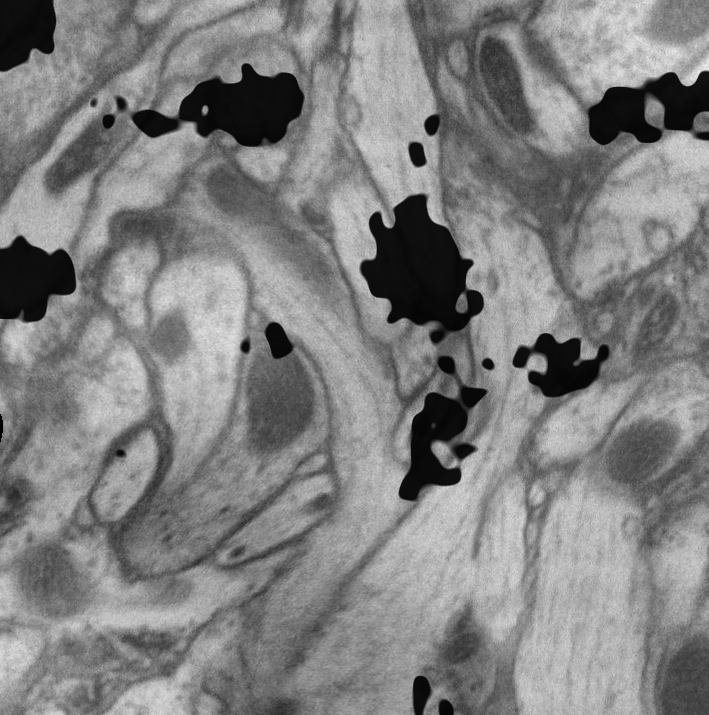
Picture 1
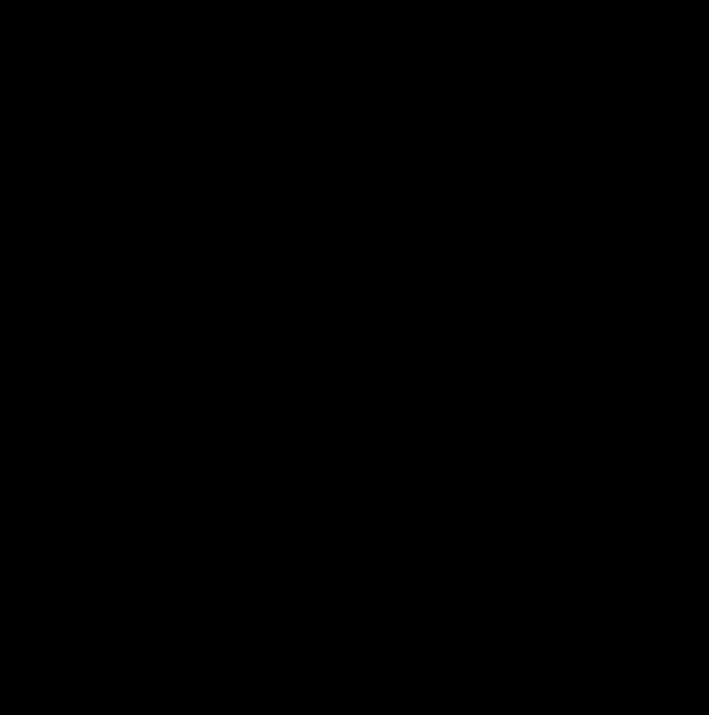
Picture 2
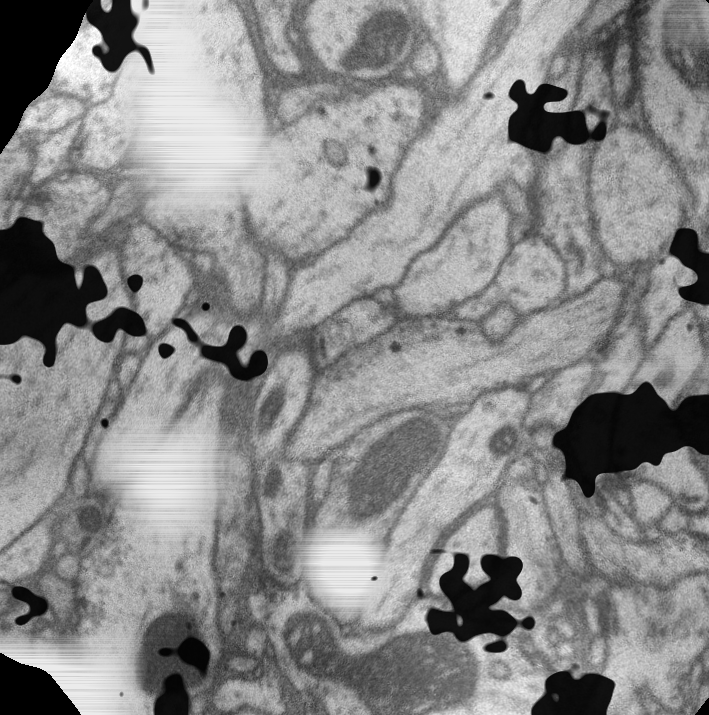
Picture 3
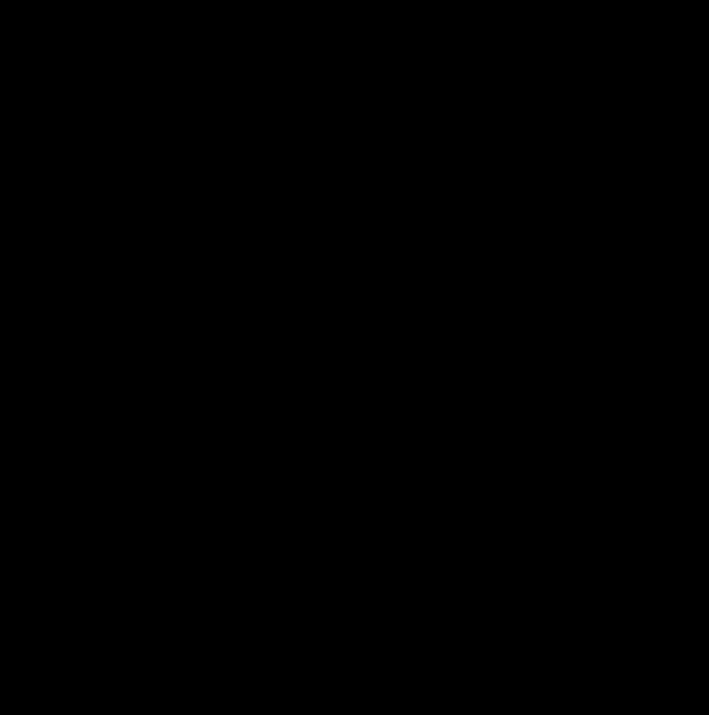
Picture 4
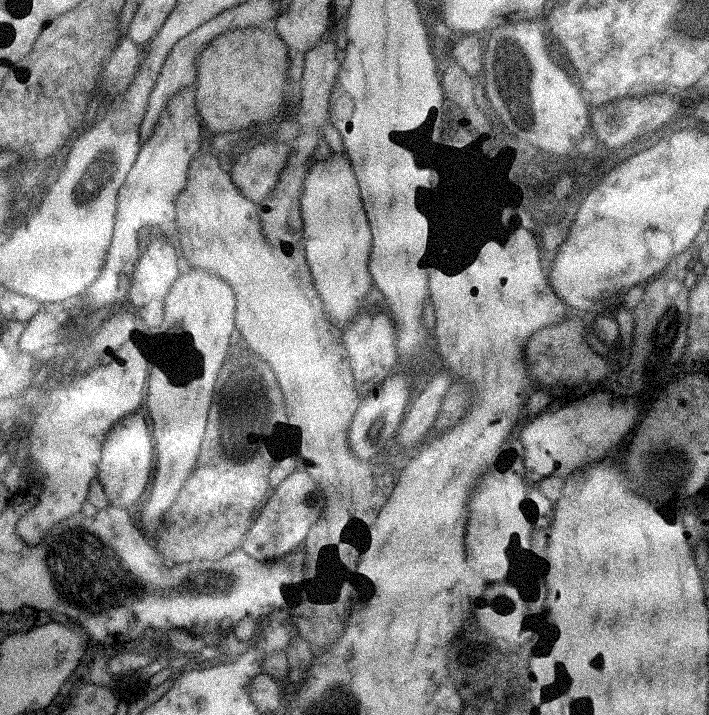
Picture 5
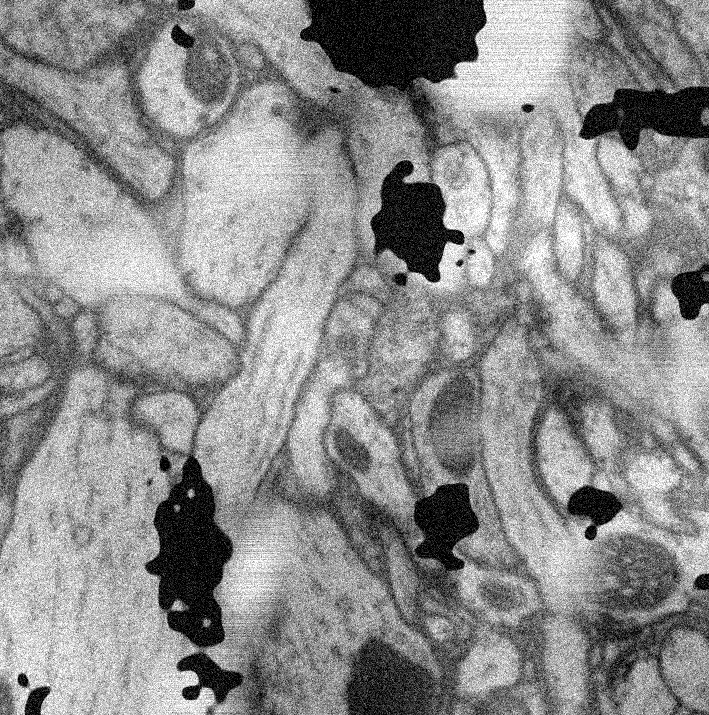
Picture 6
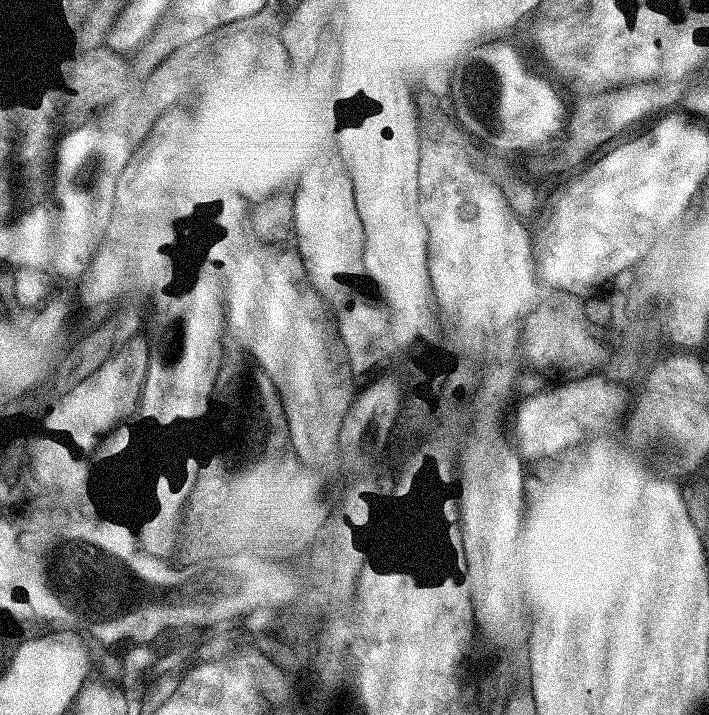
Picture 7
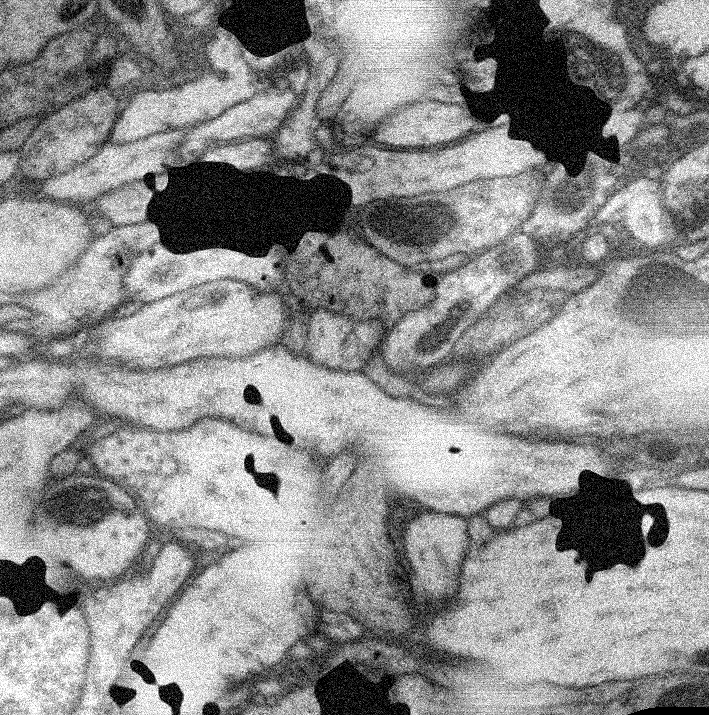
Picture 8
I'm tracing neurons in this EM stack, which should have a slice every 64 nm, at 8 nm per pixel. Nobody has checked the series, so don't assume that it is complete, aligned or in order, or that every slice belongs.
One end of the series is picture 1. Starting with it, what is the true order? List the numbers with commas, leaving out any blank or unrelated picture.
1, 5, 7, 3, 8, 6

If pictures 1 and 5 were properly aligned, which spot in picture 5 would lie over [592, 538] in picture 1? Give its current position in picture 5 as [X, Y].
[624, 556]

